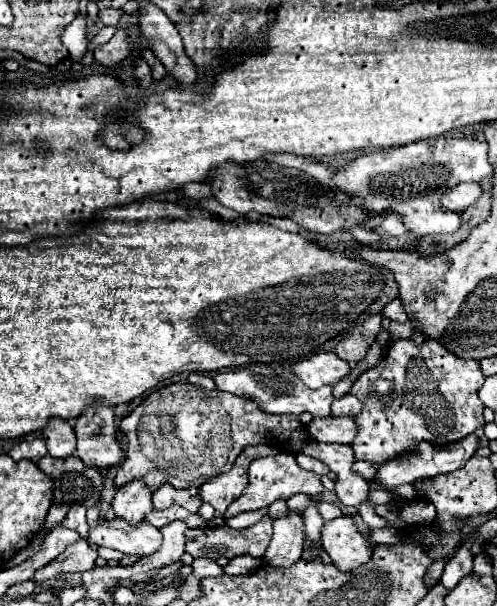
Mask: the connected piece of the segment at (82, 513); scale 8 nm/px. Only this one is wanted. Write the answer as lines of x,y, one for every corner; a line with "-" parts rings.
71,506
67,516
65,516
65,520
63,520
63,526
77,531
83,539
87,539
90,527
87,522
86,513
87,508
85,506

